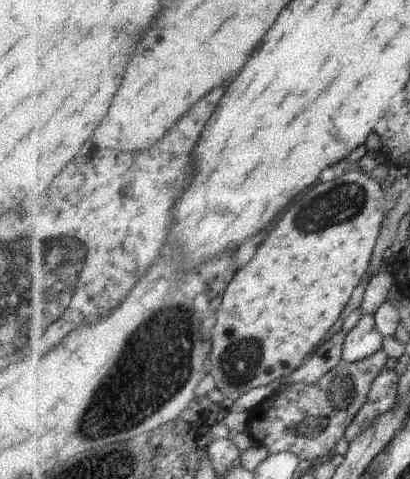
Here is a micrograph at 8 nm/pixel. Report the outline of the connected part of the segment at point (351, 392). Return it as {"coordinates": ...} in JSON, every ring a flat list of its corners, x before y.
{"coordinates":[[384,349,357,362,342,361,320,381,289,383,270,398,249,410,249,433,257,445,264,446,270,455,290,452,300,460,315,463,330,455,338,441,357,417,362,406,369,401,374,380,382,373,389,355]]}

